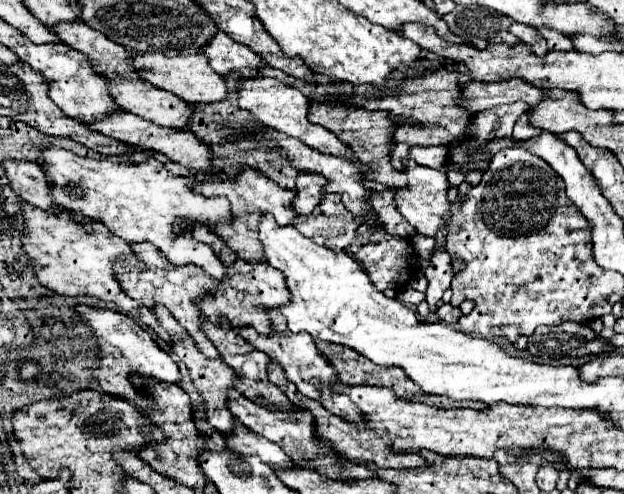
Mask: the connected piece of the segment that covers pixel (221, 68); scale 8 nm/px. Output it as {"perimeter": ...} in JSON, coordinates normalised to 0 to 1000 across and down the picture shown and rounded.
{"perimeter":[[[348,63],[325,95],[322,107],[335,119],[345,148],[361,152],[367,144],[383,144],[386,136],[418,136],[421,119],[409,111],[396,91],[383,91],[367,79],[357,63]]]}

